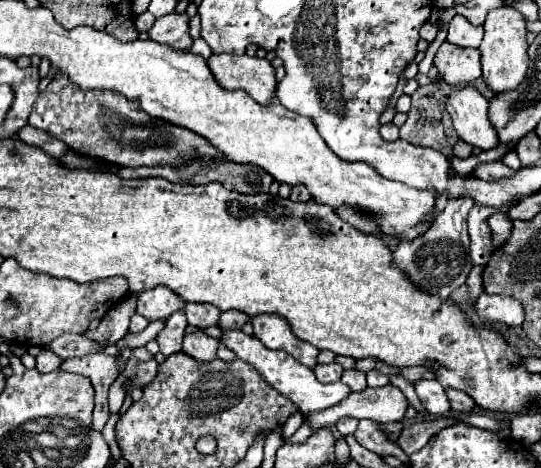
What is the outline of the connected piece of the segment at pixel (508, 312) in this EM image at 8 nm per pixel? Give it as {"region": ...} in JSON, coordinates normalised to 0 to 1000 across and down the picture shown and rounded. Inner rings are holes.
{"region":[[[889,626],[882,639],[882,669],[893,686],[922,686],[945,699],[959,699],[970,682],[967,647],[941,630]]]}

